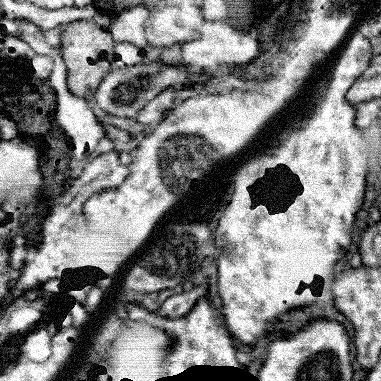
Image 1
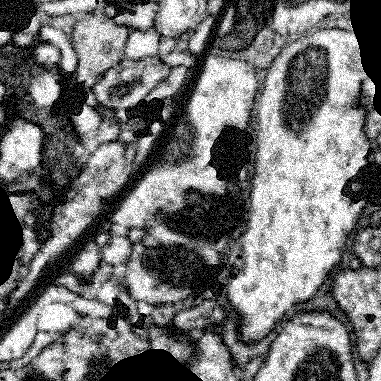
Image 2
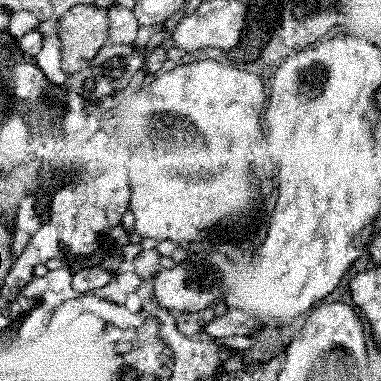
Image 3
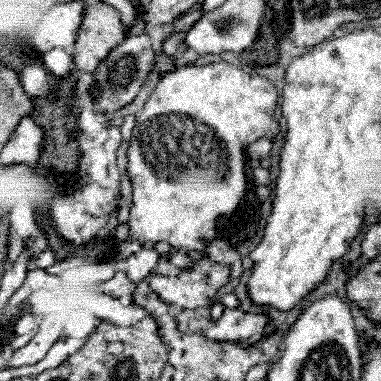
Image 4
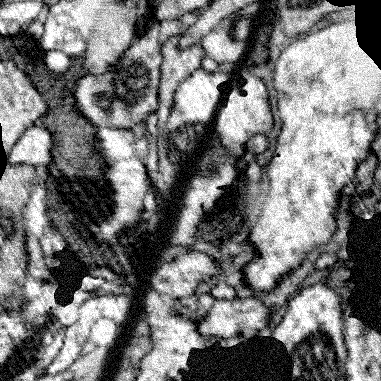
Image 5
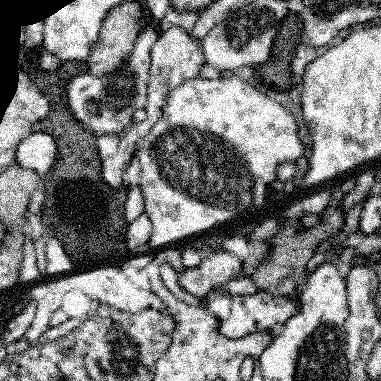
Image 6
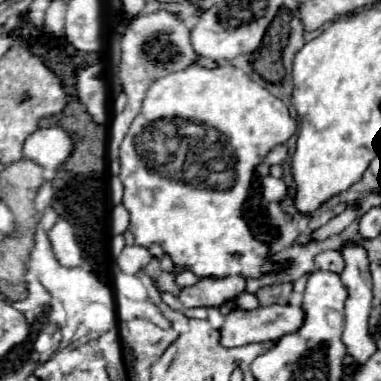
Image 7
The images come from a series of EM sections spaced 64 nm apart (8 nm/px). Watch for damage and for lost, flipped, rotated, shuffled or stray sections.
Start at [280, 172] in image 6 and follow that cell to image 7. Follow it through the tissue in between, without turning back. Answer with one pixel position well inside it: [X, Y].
[279, 155]

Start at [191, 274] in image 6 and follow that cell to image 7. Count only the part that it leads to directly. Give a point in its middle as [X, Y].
[217, 292]

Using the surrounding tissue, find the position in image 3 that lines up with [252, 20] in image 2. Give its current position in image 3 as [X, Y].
[255, 29]

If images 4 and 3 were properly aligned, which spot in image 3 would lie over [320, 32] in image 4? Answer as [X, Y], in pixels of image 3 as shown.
[311, 32]

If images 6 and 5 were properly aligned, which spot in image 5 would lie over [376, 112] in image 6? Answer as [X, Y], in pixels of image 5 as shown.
[353, 89]

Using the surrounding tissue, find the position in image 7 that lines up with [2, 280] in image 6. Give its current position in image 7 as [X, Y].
[7, 265]

